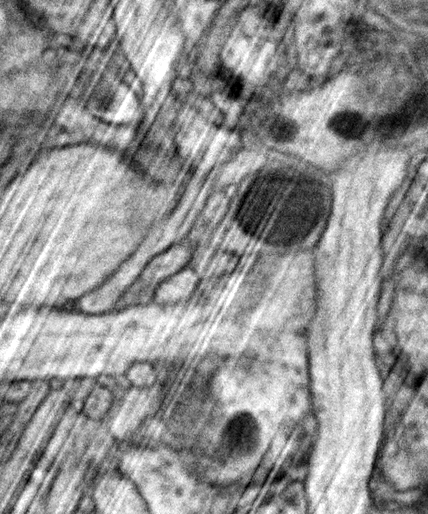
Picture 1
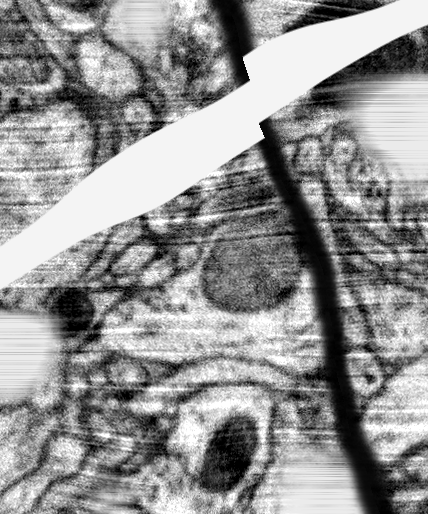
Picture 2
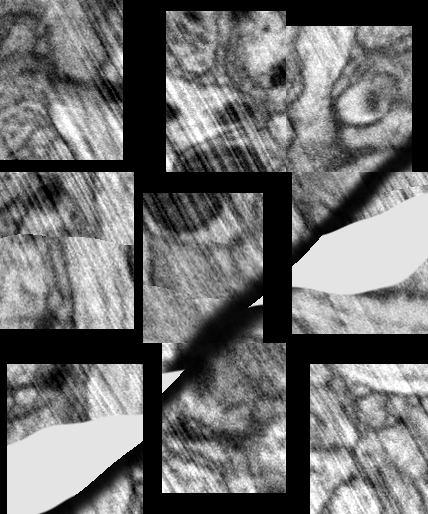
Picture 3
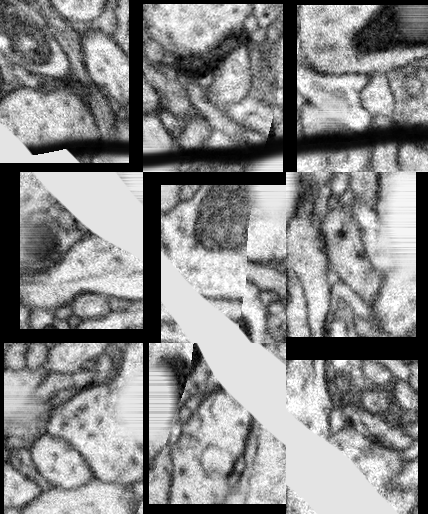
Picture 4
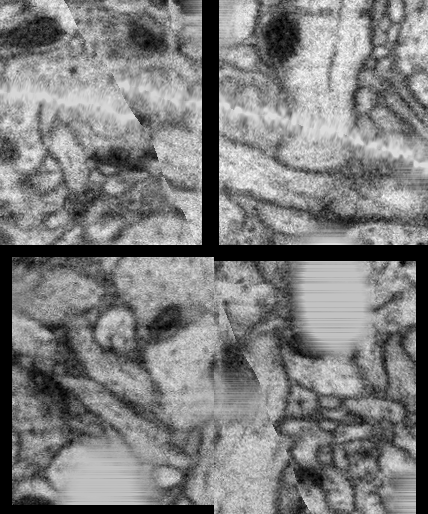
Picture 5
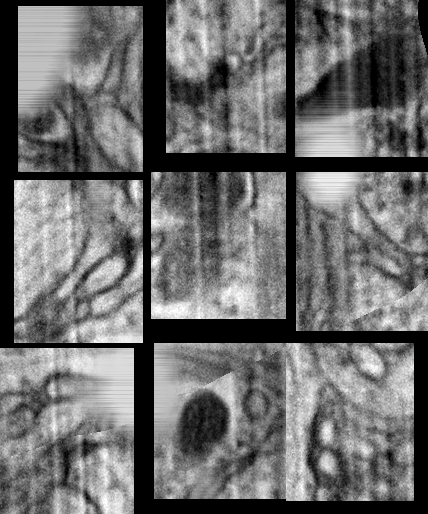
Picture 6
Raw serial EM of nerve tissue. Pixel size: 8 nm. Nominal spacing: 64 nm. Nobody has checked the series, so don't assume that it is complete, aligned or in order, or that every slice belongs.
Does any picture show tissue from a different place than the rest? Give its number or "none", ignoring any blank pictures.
5

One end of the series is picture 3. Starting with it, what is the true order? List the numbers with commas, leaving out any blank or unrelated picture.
3, 1, 6, 4, 2

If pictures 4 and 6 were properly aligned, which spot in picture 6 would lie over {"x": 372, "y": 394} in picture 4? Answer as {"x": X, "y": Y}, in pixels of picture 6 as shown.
{"x": 360, "y": 471}

